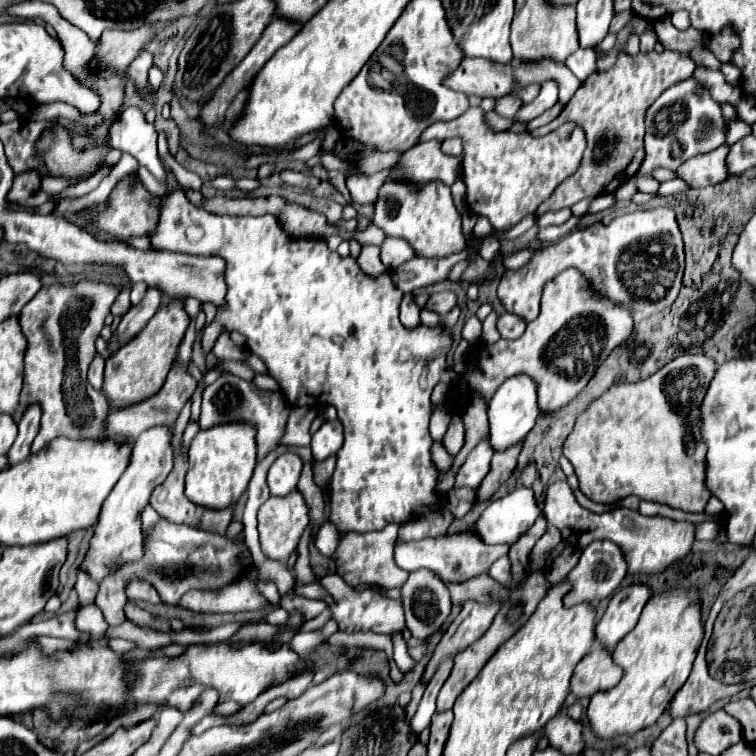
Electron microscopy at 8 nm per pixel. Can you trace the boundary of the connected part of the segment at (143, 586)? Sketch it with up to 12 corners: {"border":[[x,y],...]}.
{"border":[[131,580],[125,594],[131,600],[159,604],[157,590],[147,580]]}

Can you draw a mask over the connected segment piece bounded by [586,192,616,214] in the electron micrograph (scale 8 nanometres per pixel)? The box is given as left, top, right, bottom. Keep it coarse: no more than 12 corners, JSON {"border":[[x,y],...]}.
{"border":[[615,192],[593,200],[586,214],[594,214],[615,203]]}

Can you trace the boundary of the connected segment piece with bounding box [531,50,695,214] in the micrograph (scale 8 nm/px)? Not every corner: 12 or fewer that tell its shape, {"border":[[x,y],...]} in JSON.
{"border":[[679,52],[617,54],[561,114],[585,128],[577,174],[537,214],[617,190],[635,176],[647,108],[687,80]]}

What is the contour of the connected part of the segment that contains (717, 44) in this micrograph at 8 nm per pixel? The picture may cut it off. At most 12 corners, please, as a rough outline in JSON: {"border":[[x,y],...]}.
{"border":[[731,28],[713,36],[709,50],[729,62],[739,38]]}

